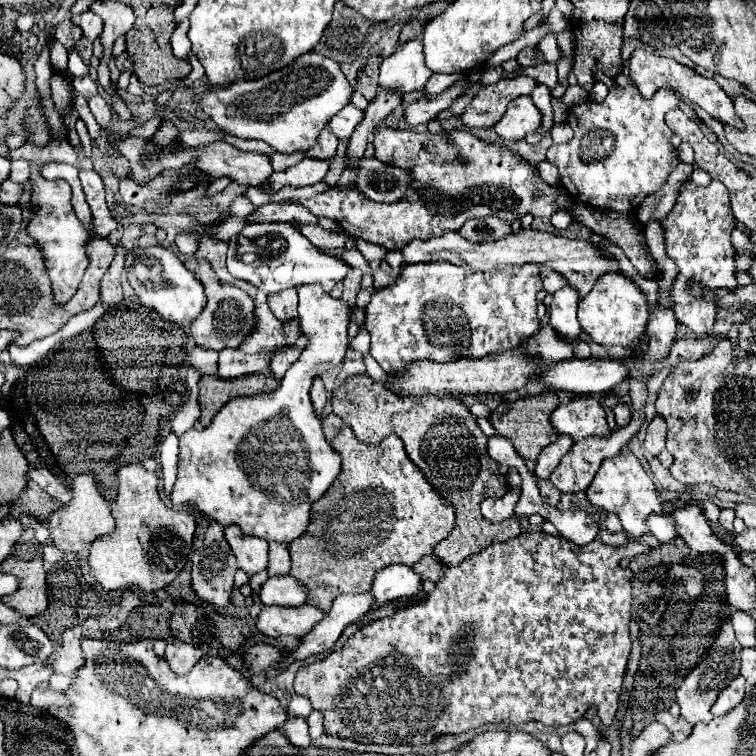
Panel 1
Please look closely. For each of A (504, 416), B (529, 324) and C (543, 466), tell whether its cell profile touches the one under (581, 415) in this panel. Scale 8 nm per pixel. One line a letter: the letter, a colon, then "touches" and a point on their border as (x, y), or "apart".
A: touches (550, 419)
B: apart
C: touches (569, 437)

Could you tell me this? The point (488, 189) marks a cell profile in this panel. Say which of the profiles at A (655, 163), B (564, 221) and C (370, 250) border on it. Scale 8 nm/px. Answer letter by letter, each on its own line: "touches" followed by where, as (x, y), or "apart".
A: touches (569, 196)
B: touches (556, 211)
C: touches (373, 243)

